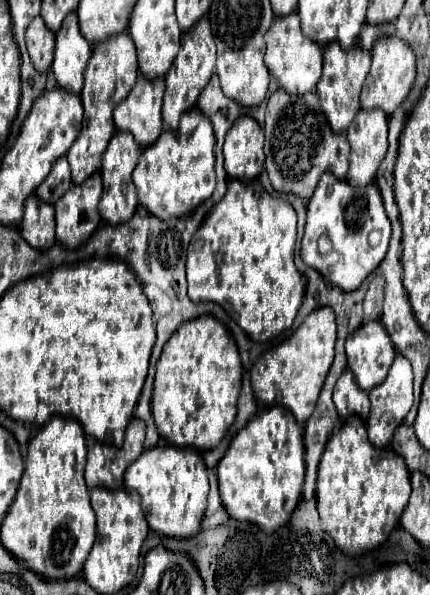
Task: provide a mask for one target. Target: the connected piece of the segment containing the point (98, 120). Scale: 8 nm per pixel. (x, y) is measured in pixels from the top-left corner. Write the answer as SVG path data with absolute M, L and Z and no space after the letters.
M119 33L93 47L93 55L91 55L87 71L85 71L85 85L81 91L81 101L85 107L83 129L67 153L73 183L83 183L83 179L87 179L95 171L99 171L101 155L107 149L111 135L115 135L113 109L117 103L123 101L123 97L129 95L131 87L135 85L135 79L137 79L137 53L135 53L135 45L127 33Z

